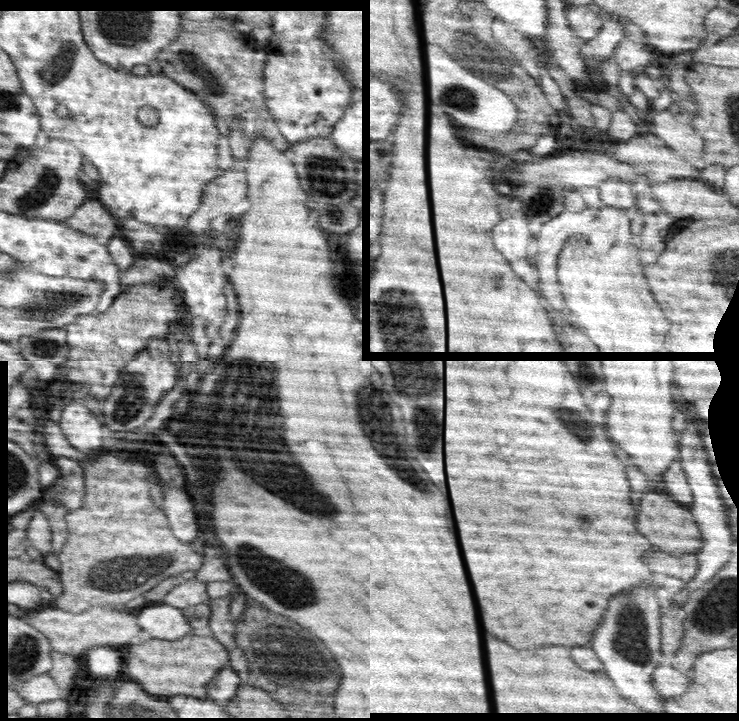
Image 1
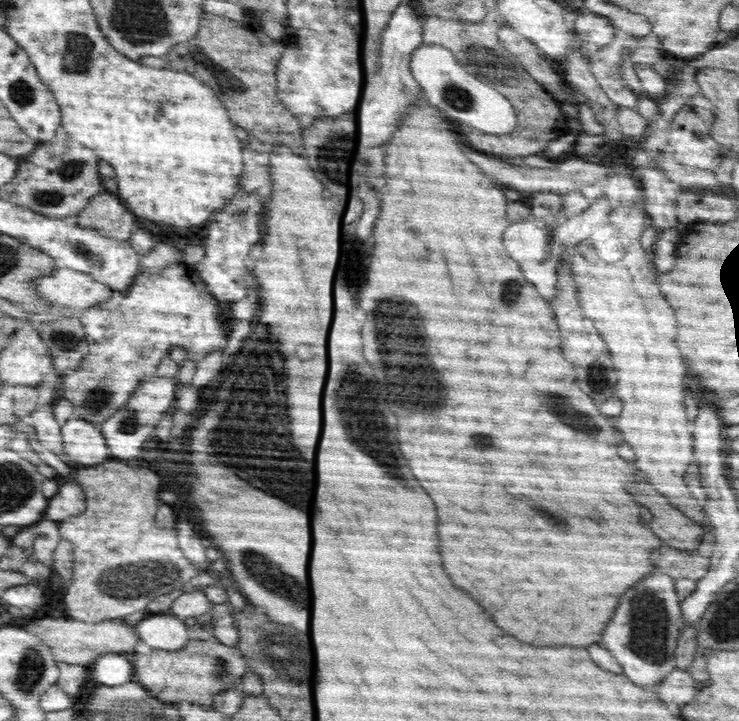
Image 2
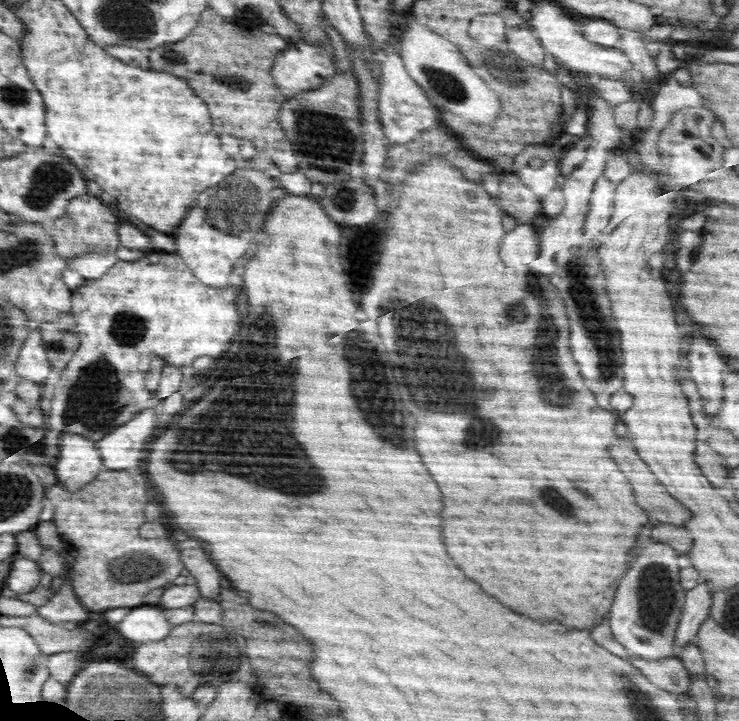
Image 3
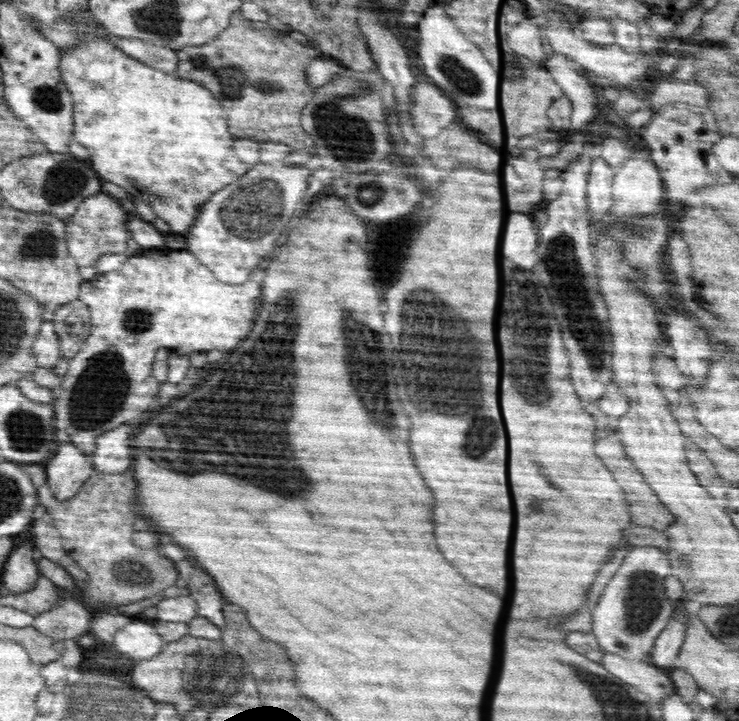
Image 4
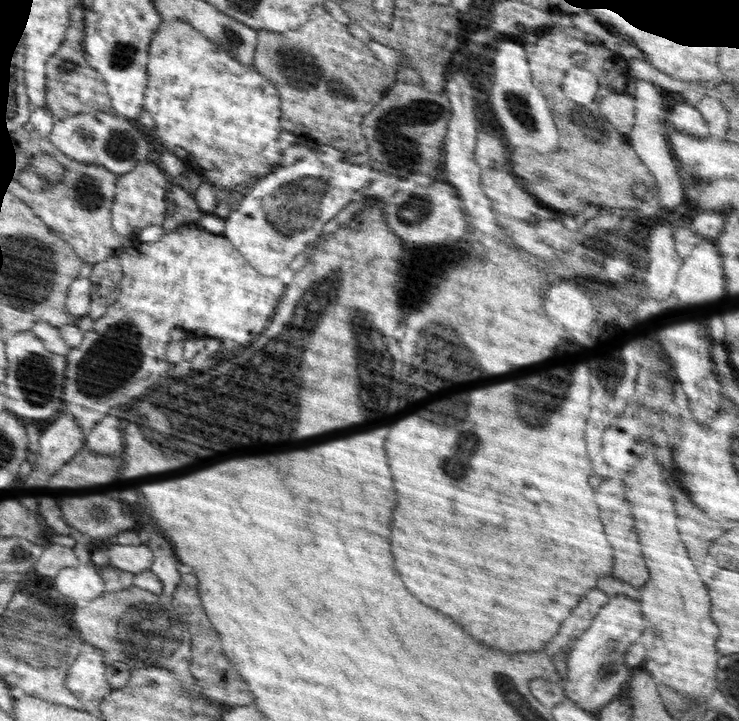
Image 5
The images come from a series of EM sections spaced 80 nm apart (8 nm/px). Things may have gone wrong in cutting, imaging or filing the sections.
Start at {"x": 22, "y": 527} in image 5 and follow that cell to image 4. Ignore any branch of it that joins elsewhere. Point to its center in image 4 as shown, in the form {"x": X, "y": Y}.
{"x": 41, "y": 599}

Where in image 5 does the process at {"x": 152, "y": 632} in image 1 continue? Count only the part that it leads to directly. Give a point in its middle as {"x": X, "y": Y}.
{"x": 81, "y": 584}

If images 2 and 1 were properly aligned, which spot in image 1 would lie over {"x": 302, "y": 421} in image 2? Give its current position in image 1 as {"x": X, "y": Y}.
{"x": 296, "y": 414}

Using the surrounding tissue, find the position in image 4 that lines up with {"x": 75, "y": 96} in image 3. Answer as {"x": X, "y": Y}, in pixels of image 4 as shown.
{"x": 98, "y": 96}

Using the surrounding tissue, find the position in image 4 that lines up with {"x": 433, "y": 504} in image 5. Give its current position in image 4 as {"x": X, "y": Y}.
{"x": 460, "y": 490}

